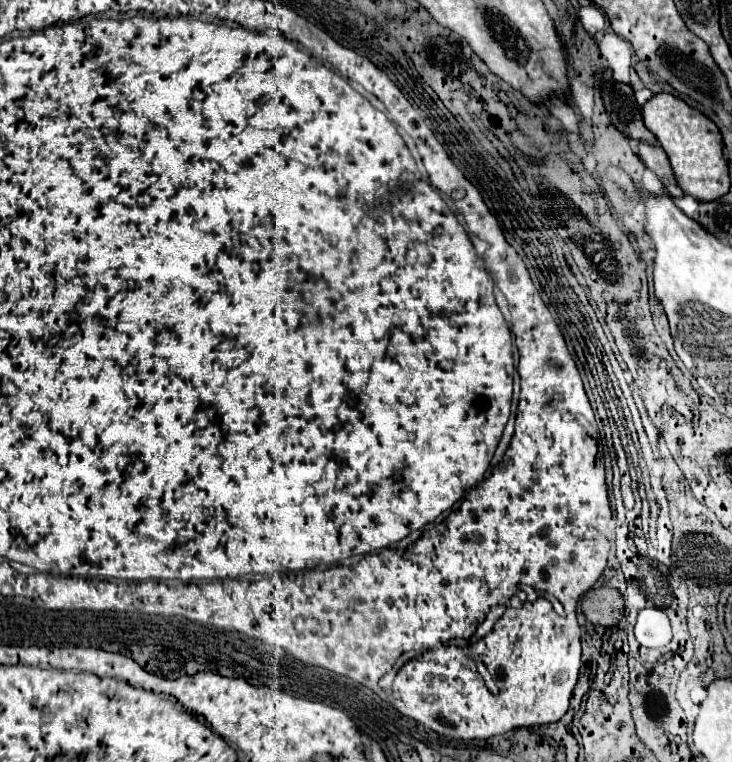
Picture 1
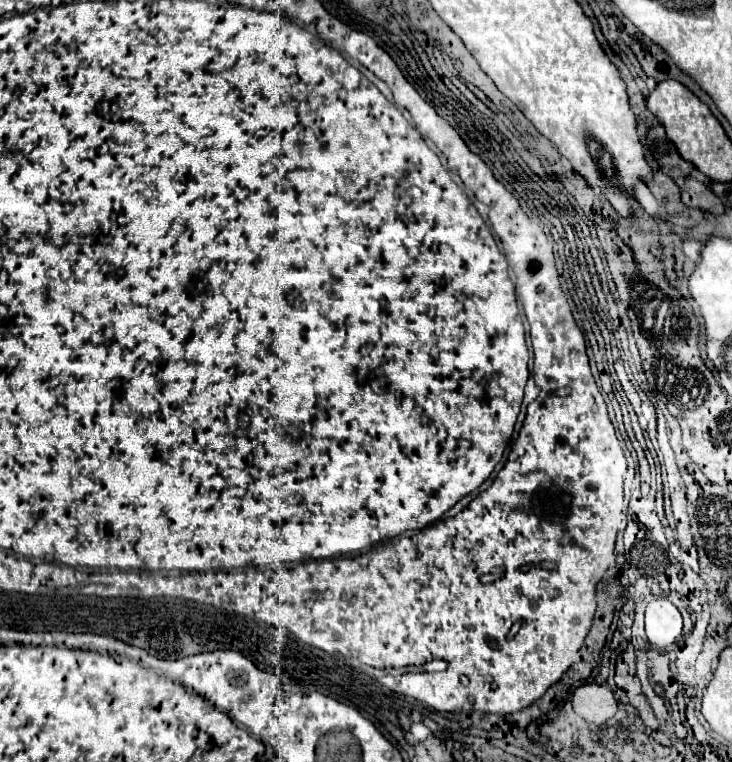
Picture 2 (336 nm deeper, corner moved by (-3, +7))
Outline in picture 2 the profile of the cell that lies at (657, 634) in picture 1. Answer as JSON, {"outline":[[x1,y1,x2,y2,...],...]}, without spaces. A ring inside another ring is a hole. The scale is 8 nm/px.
{"outline":[[657,598,647,606,645,612,645,632,653,646,671,646,681,634,683,622,679,610,665,598]]}

